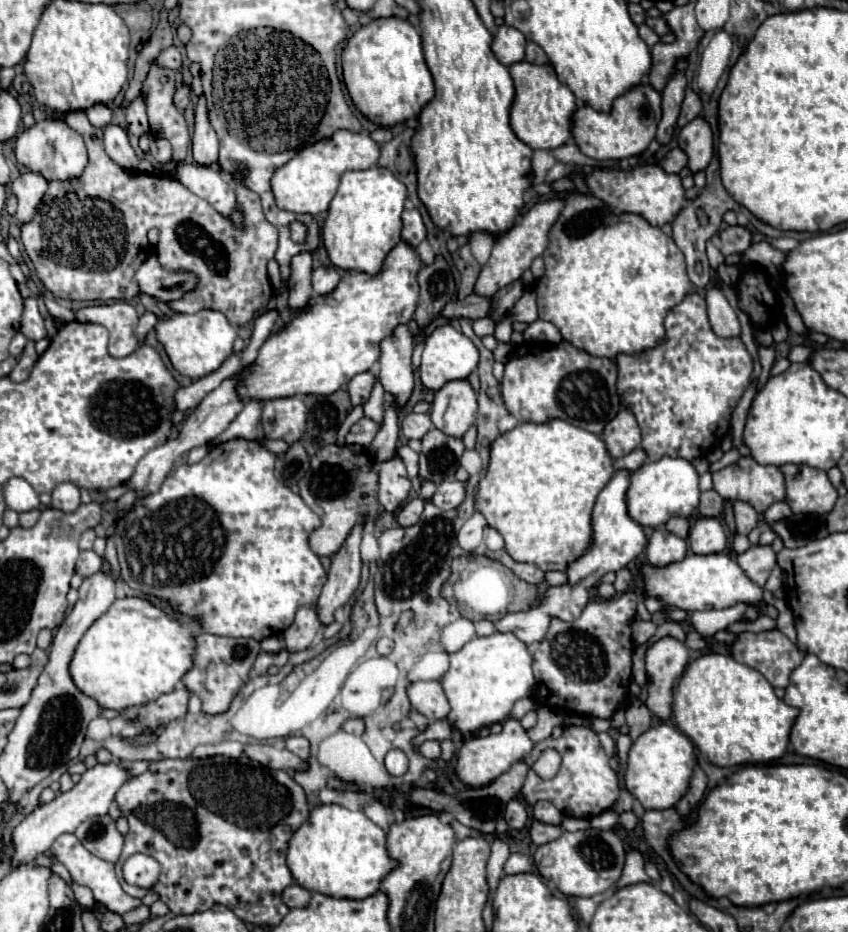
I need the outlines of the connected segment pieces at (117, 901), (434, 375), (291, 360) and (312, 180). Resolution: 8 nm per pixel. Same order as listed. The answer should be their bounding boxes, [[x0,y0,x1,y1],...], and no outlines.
[[52,833,142,915],[420,325,478,391],[238,241,422,401],[270,129,380,215]]

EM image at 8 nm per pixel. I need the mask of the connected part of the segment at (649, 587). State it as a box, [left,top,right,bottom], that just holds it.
[640,553,762,613]

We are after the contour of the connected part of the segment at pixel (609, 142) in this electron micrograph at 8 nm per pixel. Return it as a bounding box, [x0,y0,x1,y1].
[572,83,660,159]

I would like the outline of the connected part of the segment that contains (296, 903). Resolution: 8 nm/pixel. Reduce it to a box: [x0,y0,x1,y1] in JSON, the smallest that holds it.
[282,883,310,907]

